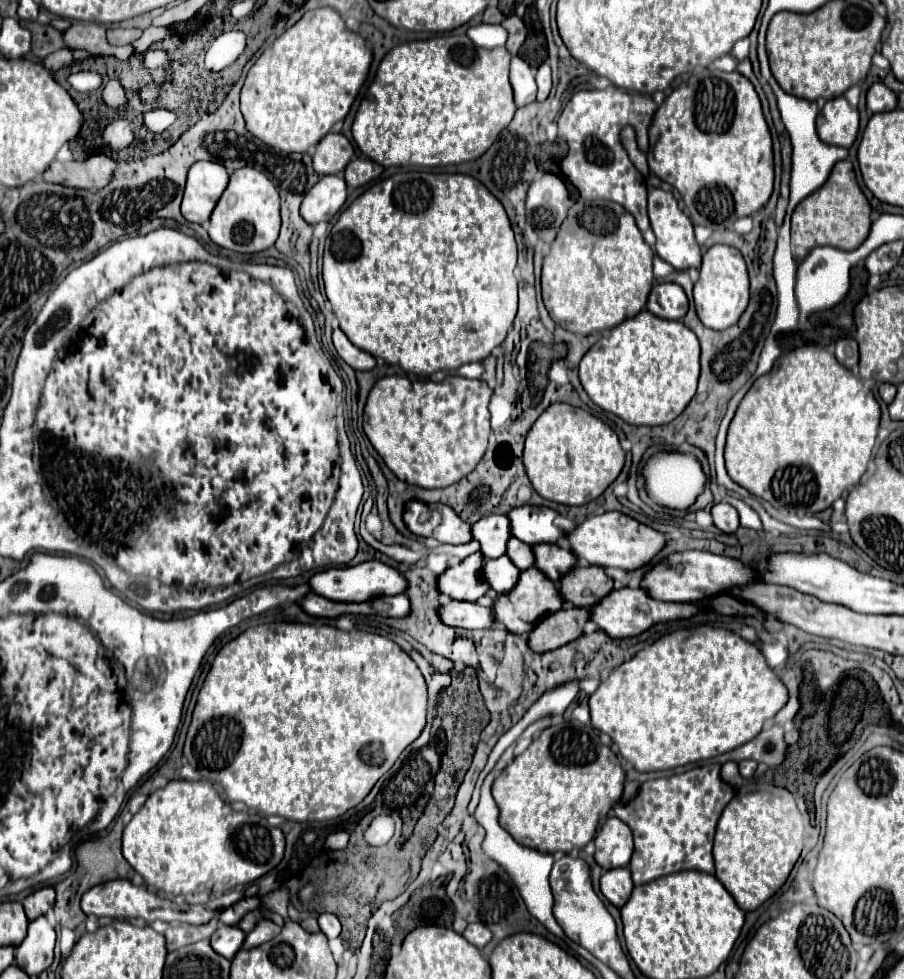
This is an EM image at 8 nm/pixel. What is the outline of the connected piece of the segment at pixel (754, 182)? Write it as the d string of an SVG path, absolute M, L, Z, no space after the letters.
M704 69L700 71L698 75L692 75L688 81L680 83L666 99L664 103L658 107L656 115L654 115L654 121L652 121L652 127L650 127L650 155L648 155L648 165L650 165L650 171L654 175L658 175L662 181L670 183L672 187L676 187L682 195L682 201L688 209L688 215L692 219L694 225L704 225L704 227L710 227L710 229L732 229L734 221L740 219L740 217L746 217L746 215L752 215L756 213L758 209L762 209L770 195L772 195L772 189L774 189L774 155L772 155L772 137L770 137L770 129L768 129L768 123L764 119L764 113L762 113L762 105L760 105L760 99L758 99L758 93L754 91L754 85L740 73L732 71L732 73L724 73L724 71L718 71L718 69Z

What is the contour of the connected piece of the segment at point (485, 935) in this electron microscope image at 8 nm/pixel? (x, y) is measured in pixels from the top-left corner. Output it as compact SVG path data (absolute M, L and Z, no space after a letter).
M470 923L470 925L466 927L466 931L464 931L464 937L466 937L472 945L476 945L478 949L482 949L486 943L490 943L492 931L488 931L488 927L484 927L482 923Z

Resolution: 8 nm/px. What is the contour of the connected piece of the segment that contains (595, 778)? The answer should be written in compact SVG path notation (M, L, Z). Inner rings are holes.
M564 721L544 729L540 737L504 769L492 785L492 795L500 807L500 825L518 843L546 853L570 853L572 849L582 849L594 839L600 819L606 817L612 805L622 797L624 781L626 773L620 767L616 753L600 741L600 731L580 721Z

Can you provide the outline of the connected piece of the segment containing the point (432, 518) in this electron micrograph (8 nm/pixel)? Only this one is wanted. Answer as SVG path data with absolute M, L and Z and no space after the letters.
M408 501L404 503L402 519L406 527L420 537L434 537L440 543L468 543L472 537L468 535L468 523L464 523L452 507L444 503L424 503L424 501Z

